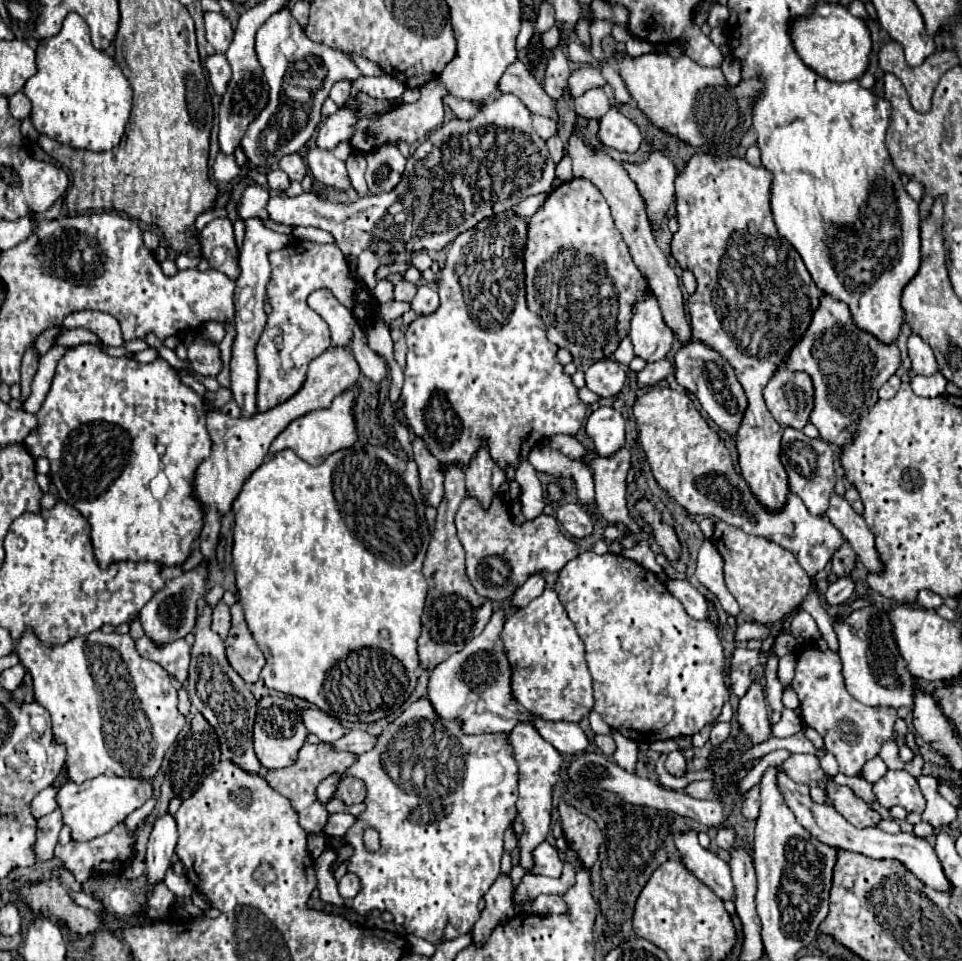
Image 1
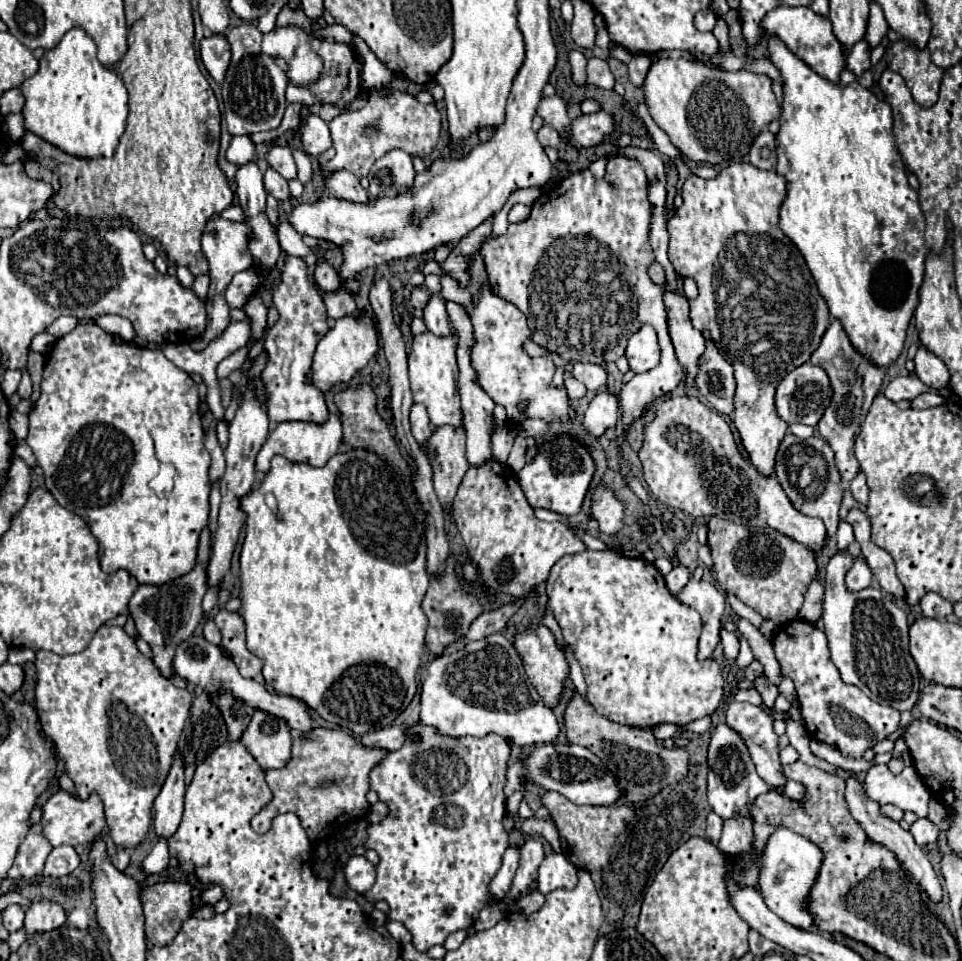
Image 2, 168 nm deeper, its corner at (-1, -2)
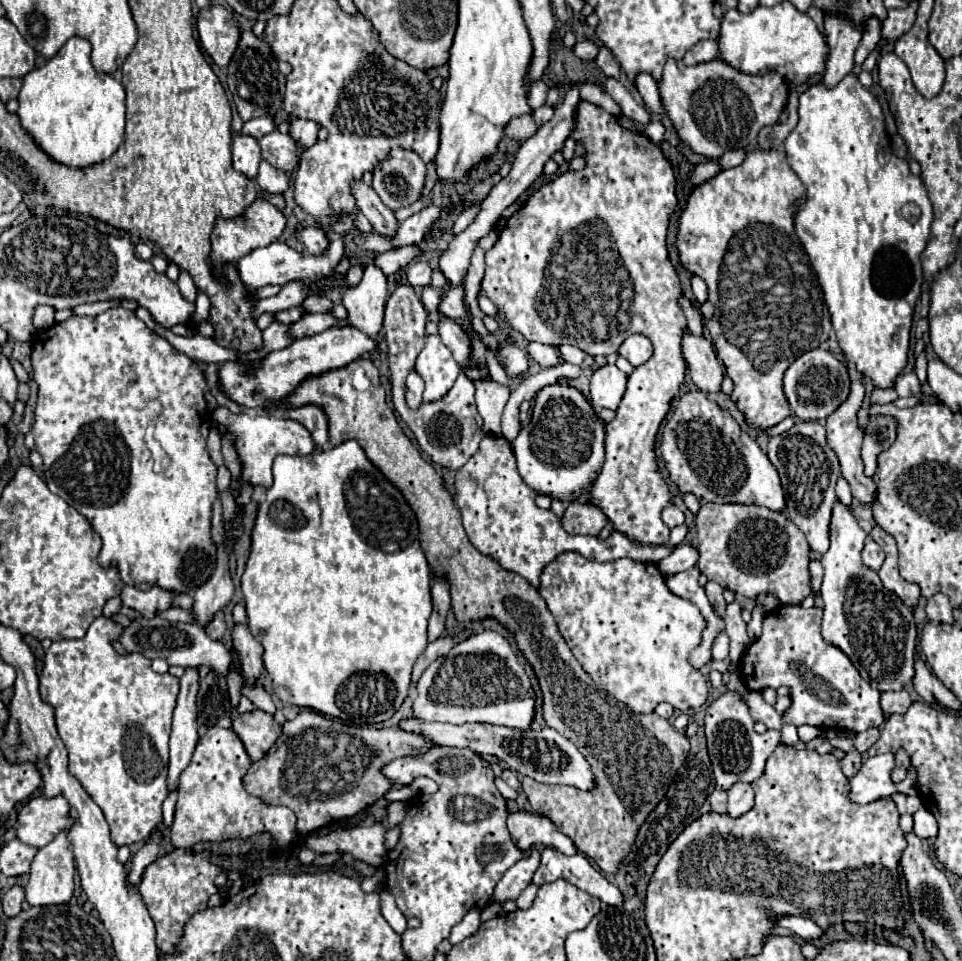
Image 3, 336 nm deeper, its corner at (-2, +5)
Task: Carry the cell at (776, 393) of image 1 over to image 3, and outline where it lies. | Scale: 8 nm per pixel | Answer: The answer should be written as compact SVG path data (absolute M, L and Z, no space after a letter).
M822 348L802 354L796 362L790 364L790 368L784 374L786 400L790 404L790 410L800 420L824 420L846 400L848 388L850 388L850 378L844 364L834 354Z

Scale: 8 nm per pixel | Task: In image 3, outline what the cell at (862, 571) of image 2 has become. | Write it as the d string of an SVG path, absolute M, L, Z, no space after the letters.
M868 538L868 540L866 540L866 546L864 546L864 550L862 550L862 560L864 560L864 566L866 566L866 568L878 570L878 568L882 566L882 562L884 562L884 550L882 550L876 542L872 542L872 540Z

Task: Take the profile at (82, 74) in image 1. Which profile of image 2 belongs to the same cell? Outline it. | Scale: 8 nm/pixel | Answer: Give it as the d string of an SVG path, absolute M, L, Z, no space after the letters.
M71 29L65 33L61 43L45 51L45 55L39 61L39 71L25 79L21 85L25 105L23 105L23 119L25 119L25 129L41 137L43 141L59 147L67 155L81 157L81 159L95 159L95 157L111 157L119 145L119 137L125 131L125 121L127 121L127 89L121 81L121 77L103 67L97 59L97 49L93 39L83 31L83 29Z

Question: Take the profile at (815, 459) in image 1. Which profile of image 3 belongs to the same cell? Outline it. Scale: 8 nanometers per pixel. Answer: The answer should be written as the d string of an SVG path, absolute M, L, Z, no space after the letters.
M796 422L788 432L770 438L766 454L780 474L790 520L806 534L810 548L824 554L828 550L830 514L836 502L834 488L840 478L840 464L834 450L826 444L824 426L820 422Z

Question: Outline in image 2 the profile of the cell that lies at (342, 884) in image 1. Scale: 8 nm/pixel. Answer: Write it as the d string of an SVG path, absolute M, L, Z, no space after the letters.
M353 855L345 865L345 877L351 889L367 893L375 883L375 865L363 855Z

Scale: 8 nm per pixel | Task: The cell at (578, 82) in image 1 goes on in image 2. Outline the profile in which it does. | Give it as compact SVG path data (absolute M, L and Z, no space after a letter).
M573 49L569 53L569 63L571 63L571 69L573 69L573 81L577 85L585 85L587 83L587 75L585 75L587 59L585 59L585 55L579 49Z

